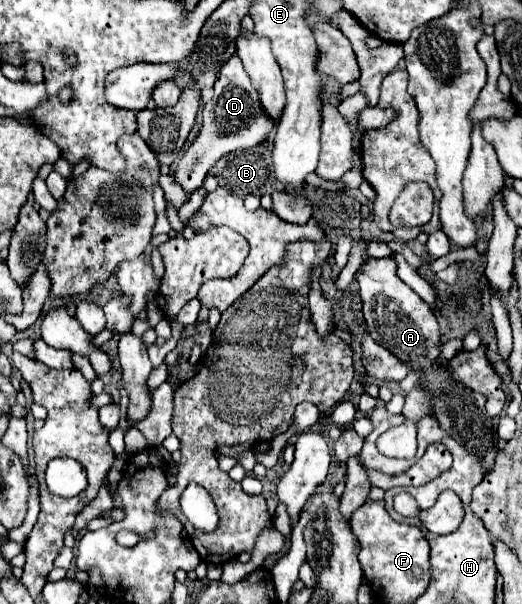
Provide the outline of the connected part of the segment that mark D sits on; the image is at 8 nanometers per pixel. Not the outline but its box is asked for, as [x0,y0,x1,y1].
[175,56,277,194]

